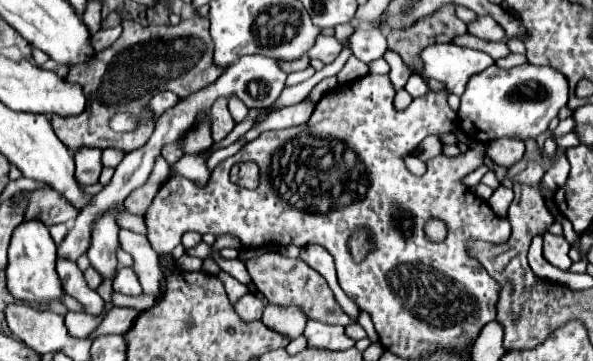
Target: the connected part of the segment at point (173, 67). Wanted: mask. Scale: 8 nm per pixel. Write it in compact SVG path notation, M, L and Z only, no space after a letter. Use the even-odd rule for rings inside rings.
M123 20L123 34L111 48L99 52L91 62L73 66L67 74L69 82L83 86L87 96L87 108L79 116L51 116L53 130L57 138L69 148L77 150L79 146L95 148L121 148L131 152L143 146L155 126L155 114L151 112L147 100L155 92L171 90L179 98L185 98L199 88L215 82L223 70L213 64L213 40L209 36L209 20L181 20L177 26L141 26L135 20ZM135 110L135 116L141 118L141 126L133 132L113 132L109 130L111 116L119 112Z

